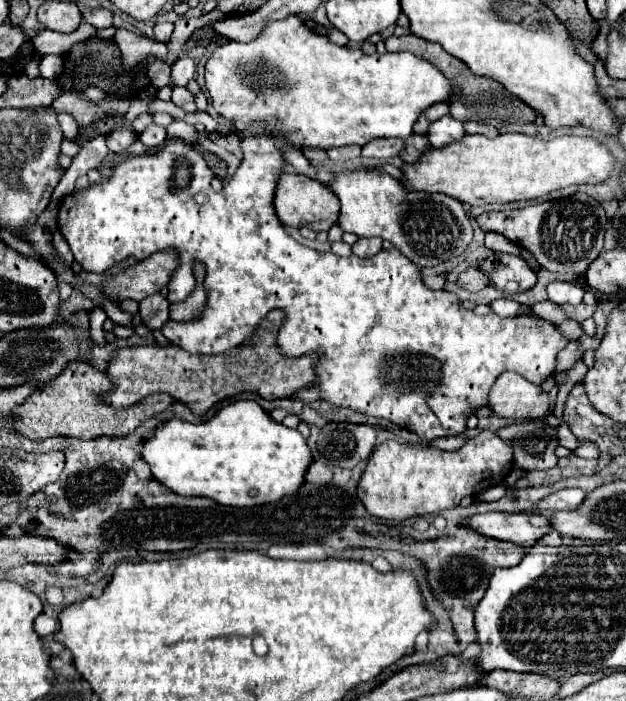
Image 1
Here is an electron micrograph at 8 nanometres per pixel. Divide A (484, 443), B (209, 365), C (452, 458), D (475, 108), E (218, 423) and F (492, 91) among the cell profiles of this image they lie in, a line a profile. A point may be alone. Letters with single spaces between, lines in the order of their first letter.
A C
B
D F
E

